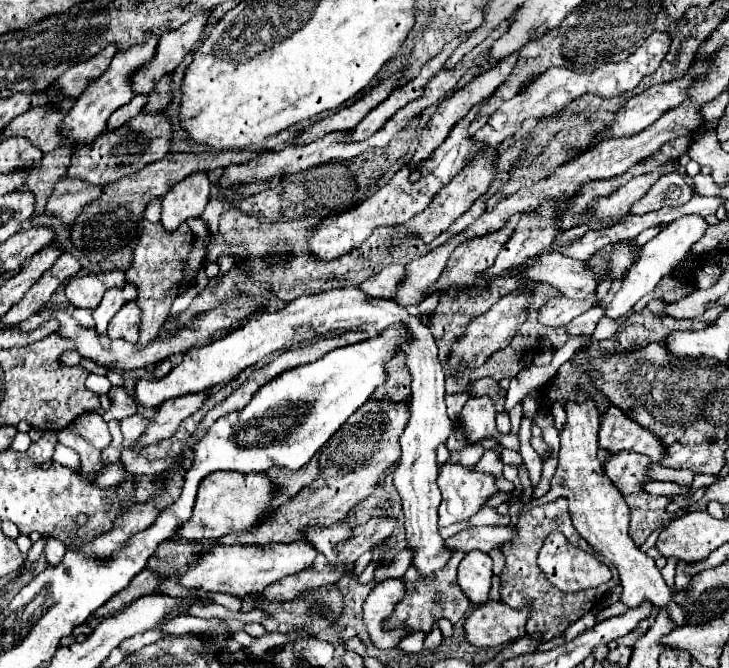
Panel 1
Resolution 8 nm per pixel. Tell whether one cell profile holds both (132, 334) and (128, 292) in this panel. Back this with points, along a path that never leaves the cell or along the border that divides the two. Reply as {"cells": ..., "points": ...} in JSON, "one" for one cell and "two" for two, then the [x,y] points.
{"cells":"two","points":[[106,337],[107,327],[110,323],[110,320],[120,311],[120,308],[122,308],[122,306],[127,301],[137,299]]}

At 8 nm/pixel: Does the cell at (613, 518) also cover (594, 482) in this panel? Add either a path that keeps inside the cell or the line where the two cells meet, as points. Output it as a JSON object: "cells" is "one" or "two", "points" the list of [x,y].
{"cells":"one","points":[[600,499]]}

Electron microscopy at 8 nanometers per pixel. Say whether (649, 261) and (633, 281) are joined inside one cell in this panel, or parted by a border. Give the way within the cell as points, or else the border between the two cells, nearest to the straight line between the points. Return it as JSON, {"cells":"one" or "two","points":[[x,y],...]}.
{"cells":"one","points":[[635,281]]}

